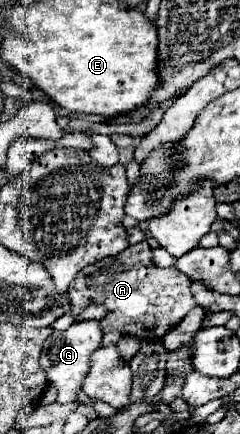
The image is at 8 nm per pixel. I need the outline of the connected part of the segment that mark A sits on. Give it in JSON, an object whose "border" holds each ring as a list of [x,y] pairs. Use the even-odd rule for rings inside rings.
{"border":[[[129,248],[123,254],[83,268],[69,284],[71,314],[77,316],[89,304],[103,304],[109,310],[109,314],[99,322],[103,332],[119,330],[143,340],[161,340],[187,316],[191,308],[197,306],[197,302],[191,294],[191,282],[183,272],[177,268],[151,266],[147,260],[135,260],[135,252],[137,250]]]}

